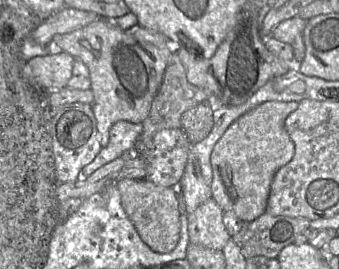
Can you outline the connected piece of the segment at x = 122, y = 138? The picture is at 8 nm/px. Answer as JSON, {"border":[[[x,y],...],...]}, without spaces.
{"border":[[[125,120],[114,123],[110,128],[108,144],[101,148],[92,162],[83,167],[80,178],[87,178],[105,164],[133,152],[142,127],[143,123]]]}

